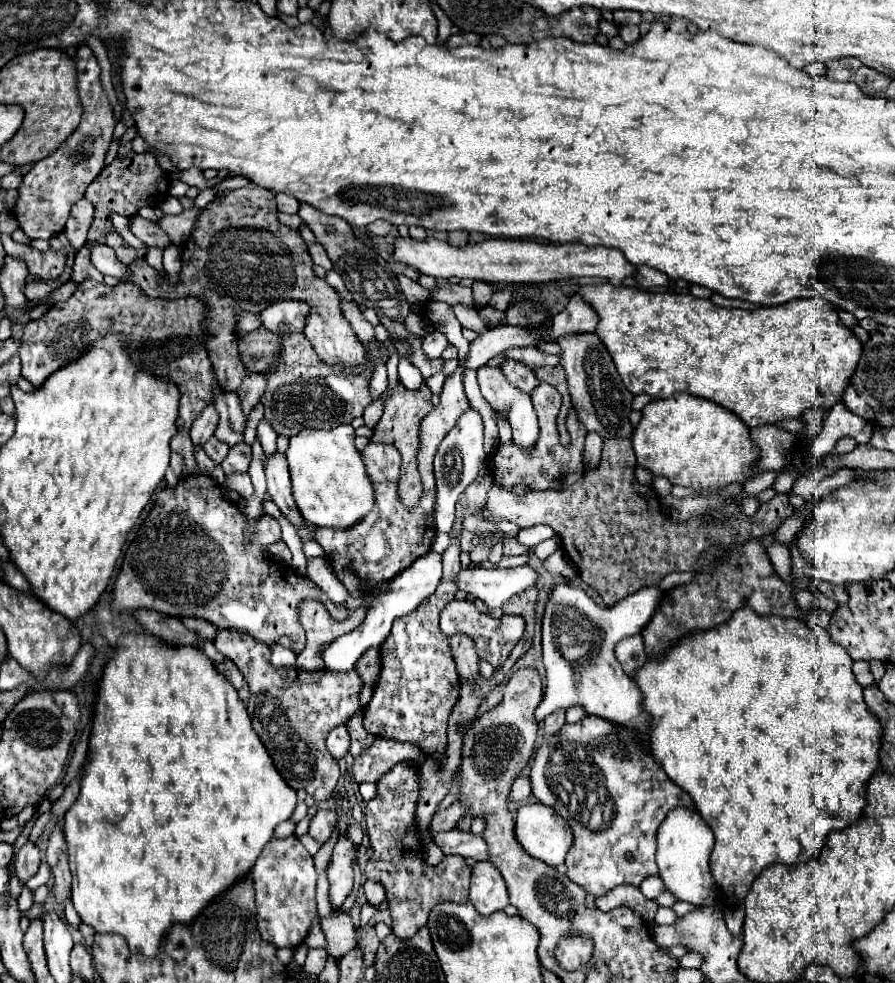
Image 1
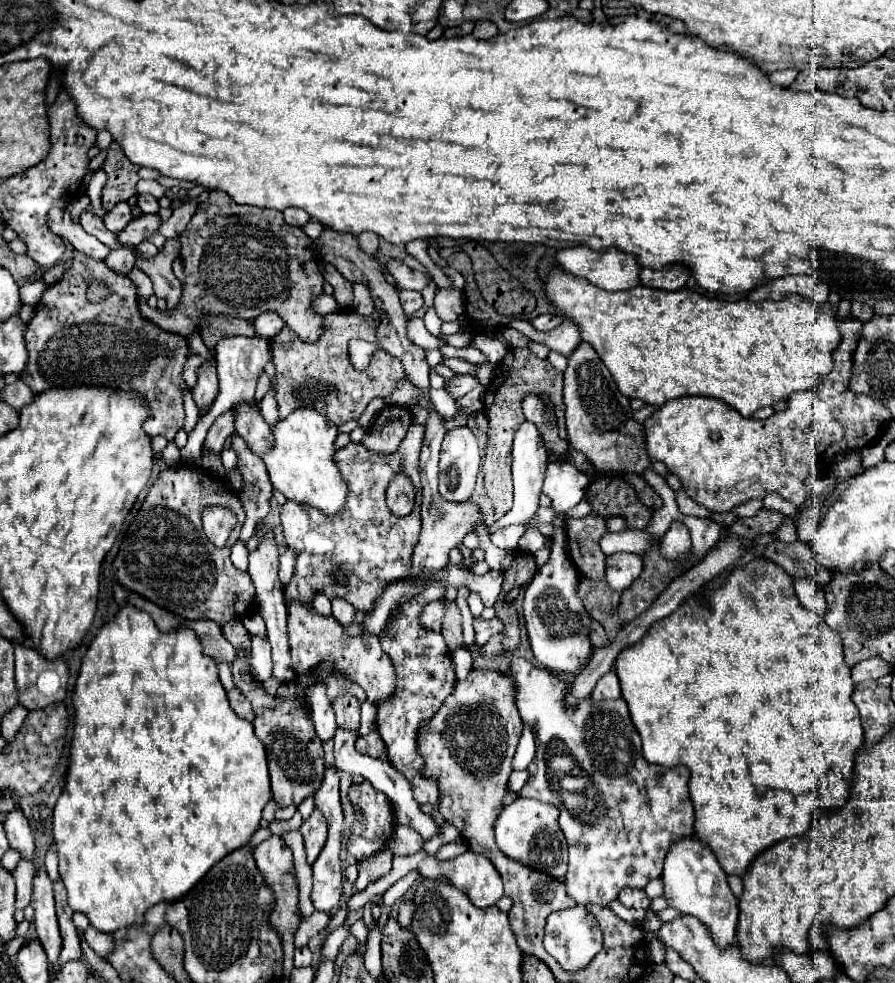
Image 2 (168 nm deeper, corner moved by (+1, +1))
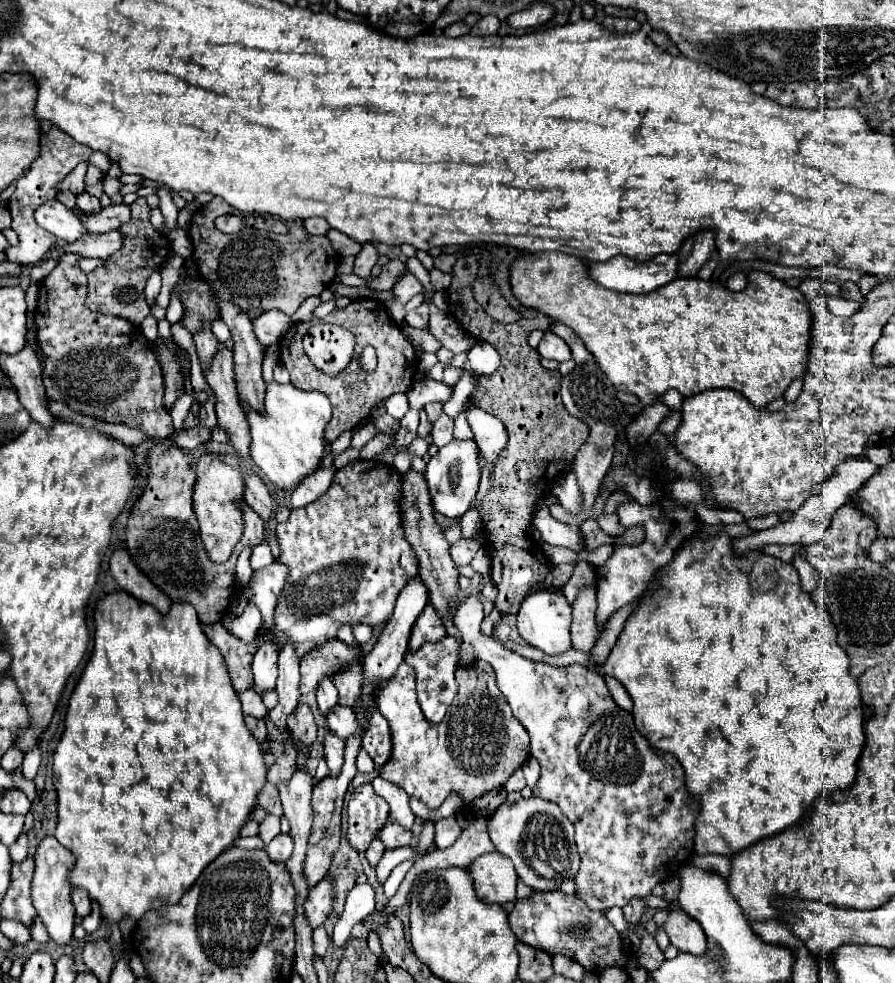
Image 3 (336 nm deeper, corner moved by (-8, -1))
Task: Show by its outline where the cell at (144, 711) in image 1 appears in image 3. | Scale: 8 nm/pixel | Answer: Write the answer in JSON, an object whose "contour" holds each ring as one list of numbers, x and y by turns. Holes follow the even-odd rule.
{"contour":[[116,590,96,602,94,626,96,626,94,650,70,696,68,712,64,720,64,734,52,756,54,758,52,780,58,794,58,808,56,808,58,822,56,822,54,836,76,856,76,868,70,872,72,886,88,890,90,898,100,904,102,920,116,924,124,916,130,916,132,920,140,920,144,912,152,910,146,908,148,900,162,900,166,904,176,904,182,898,182,894,196,882,200,872,212,860,216,860,218,854,222,854,226,848,232,846,232,842,238,838,242,824,248,820,250,812,256,806,256,796,266,782,266,766,262,758,264,754,262,744,254,740,254,736,244,724,240,700,230,684,230,676,222,660,222,654,218,652,218,648,214,648,214,644,210,644,210,640,202,632,202,624,198,622,196,610,190,604,172,602,170,612,162,616,154,606,134,600,134,596,130,596,128,592]]}

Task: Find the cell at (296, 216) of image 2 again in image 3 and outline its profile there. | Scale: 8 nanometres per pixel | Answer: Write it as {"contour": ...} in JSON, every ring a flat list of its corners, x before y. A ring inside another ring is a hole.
{"contour":[[308,218,304,220,304,226,310,234,316,234,316,236,324,236,330,230,330,224,326,224,326,220,322,218]]}

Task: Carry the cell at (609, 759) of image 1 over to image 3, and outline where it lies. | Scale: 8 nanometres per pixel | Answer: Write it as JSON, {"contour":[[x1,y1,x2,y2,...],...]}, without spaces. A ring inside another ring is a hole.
{"contour":[[470,594,452,612,452,622,458,628,462,642,472,644,476,658,492,664,498,676,498,688,508,700,514,718,522,722,530,734,530,754,542,768,534,786,534,796,556,802,576,828,576,844,582,856,580,870,574,878,578,886,576,894,592,910,606,910,612,906,624,908,632,898,646,896,658,882,664,882,670,874,674,876,692,856,698,802,684,788,684,770,673,755,648,746,646,738,636,730,632,714,616,706,600,674,594,674,580,664,552,668,508,652,500,642,490,640,480,632,482,616,480,598],[588,730,592,742,584,744,588,750,582,754,580,746]]}

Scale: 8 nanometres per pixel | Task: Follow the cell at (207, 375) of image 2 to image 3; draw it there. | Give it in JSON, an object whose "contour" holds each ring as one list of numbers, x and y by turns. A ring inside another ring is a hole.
{"contour":[[204,324,202,330,198,330,194,334,194,344,196,344,196,350,198,350,198,356,200,356,200,364,202,364,202,370,208,368,208,364,212,362,212,356,218,348,218,340,216,336,212,334,210,330,210,324]]}

